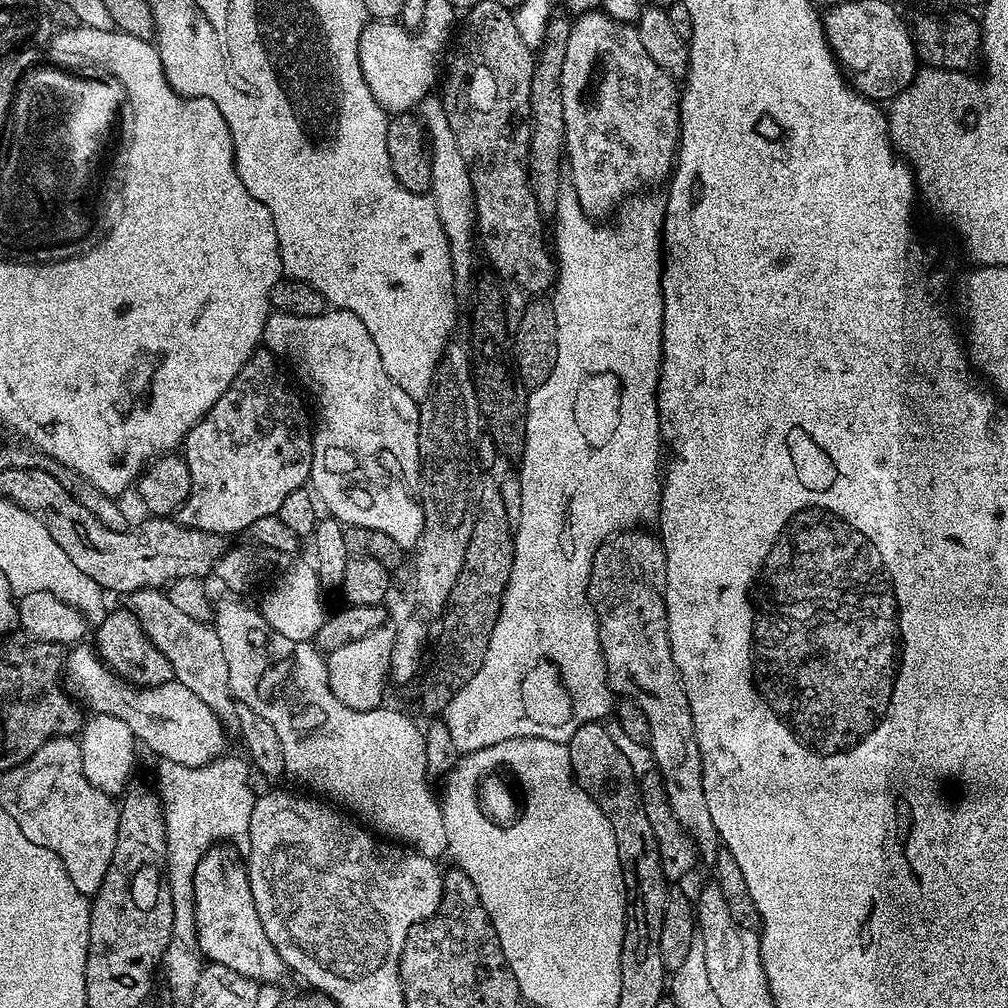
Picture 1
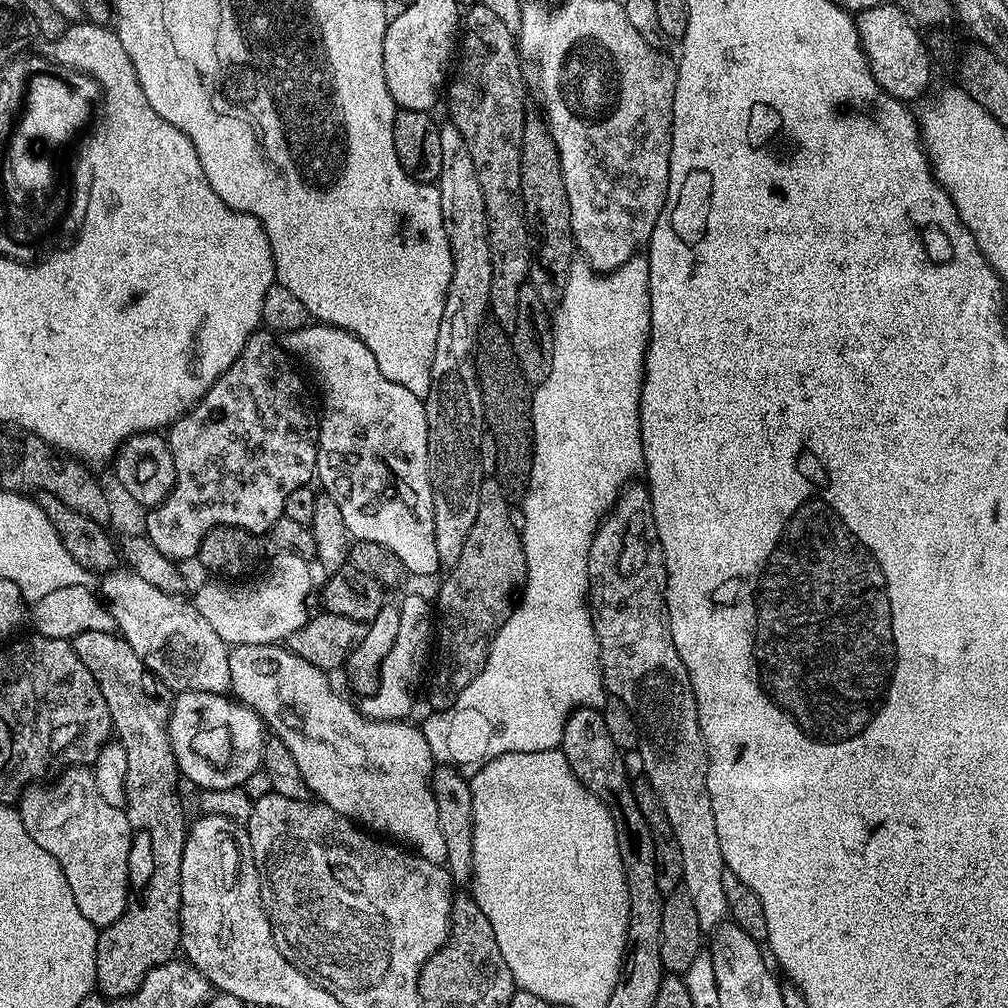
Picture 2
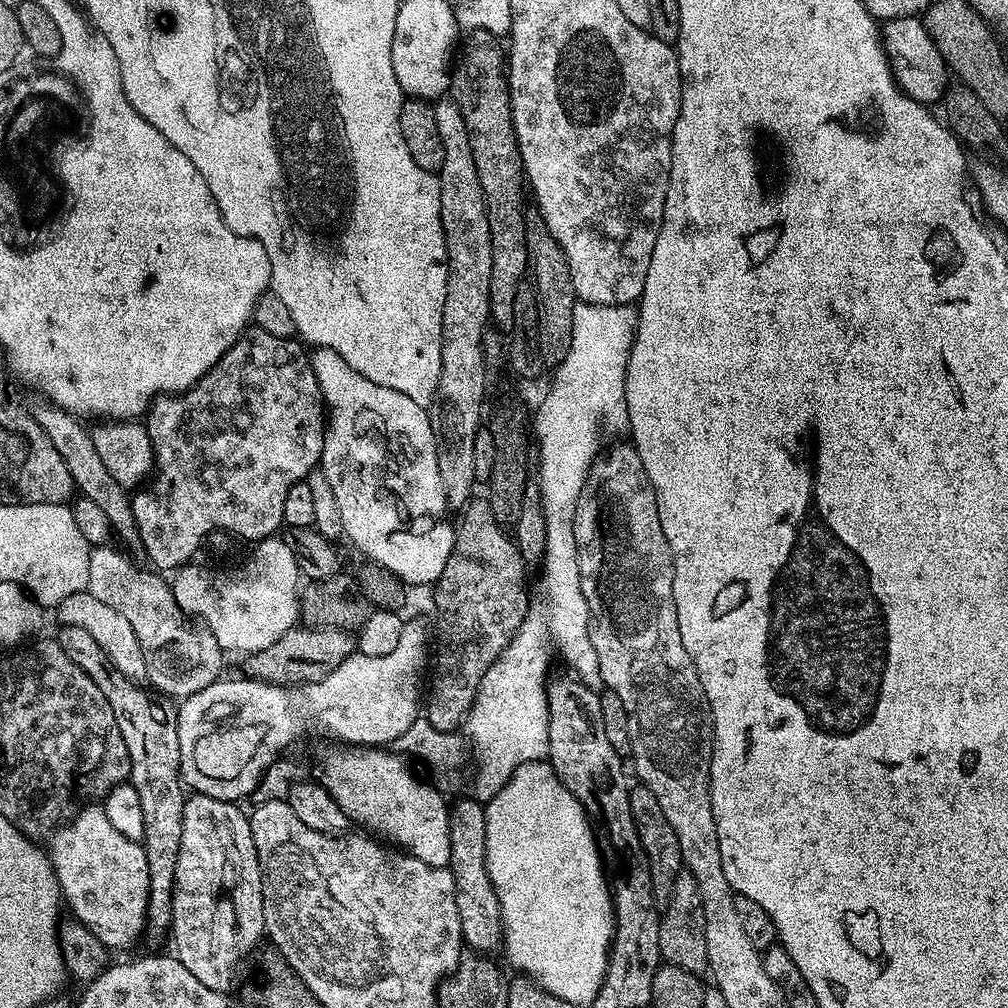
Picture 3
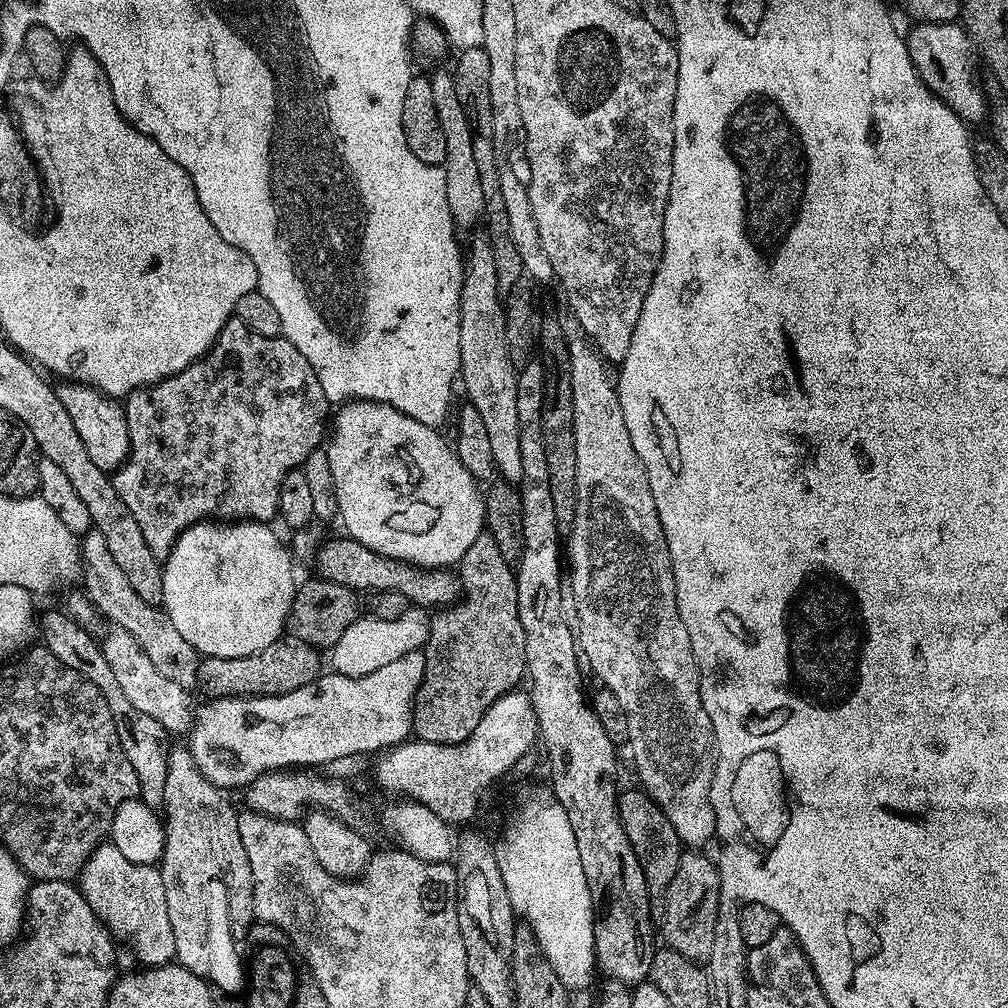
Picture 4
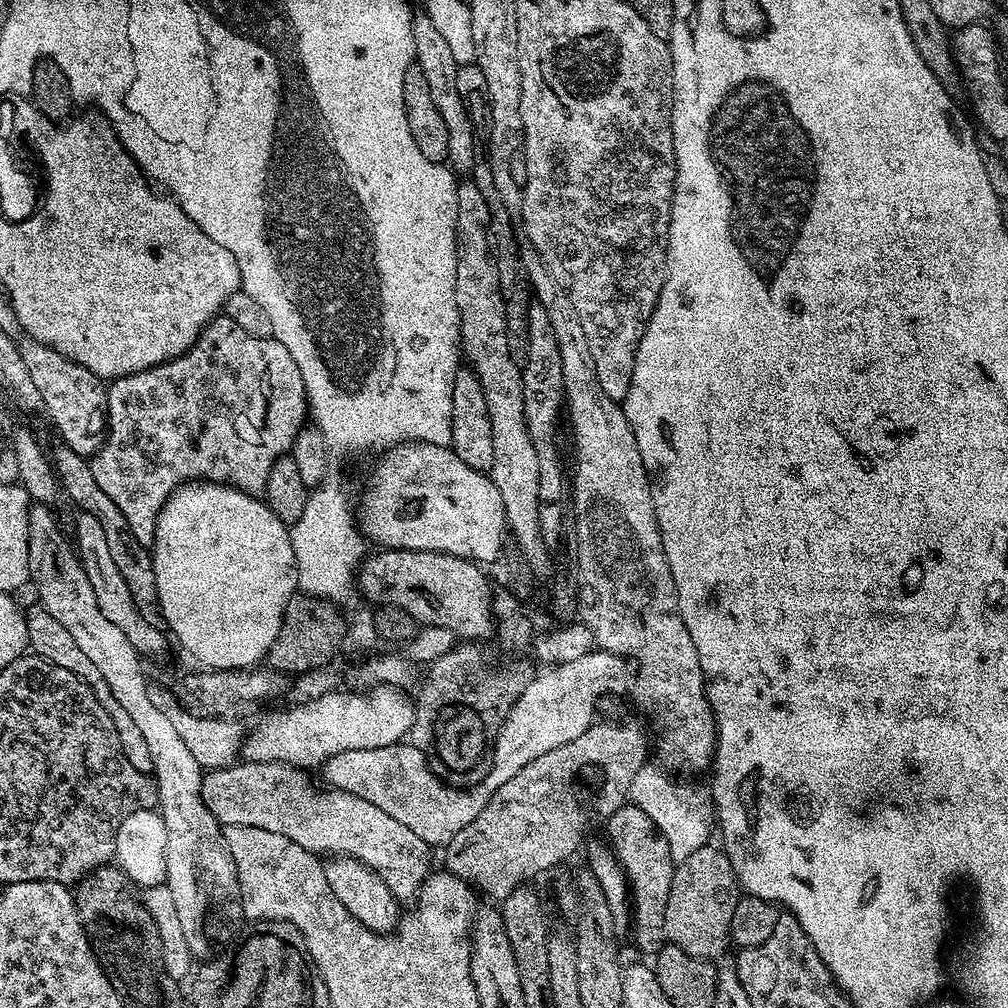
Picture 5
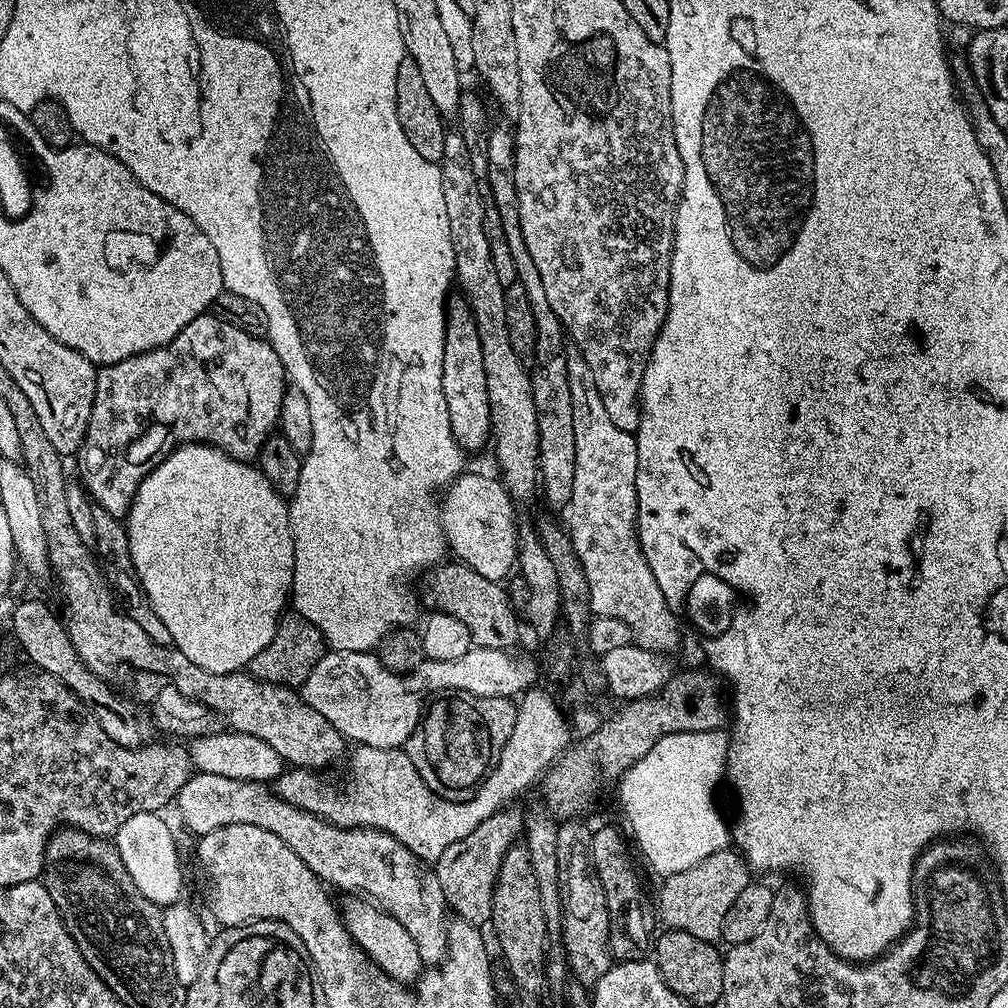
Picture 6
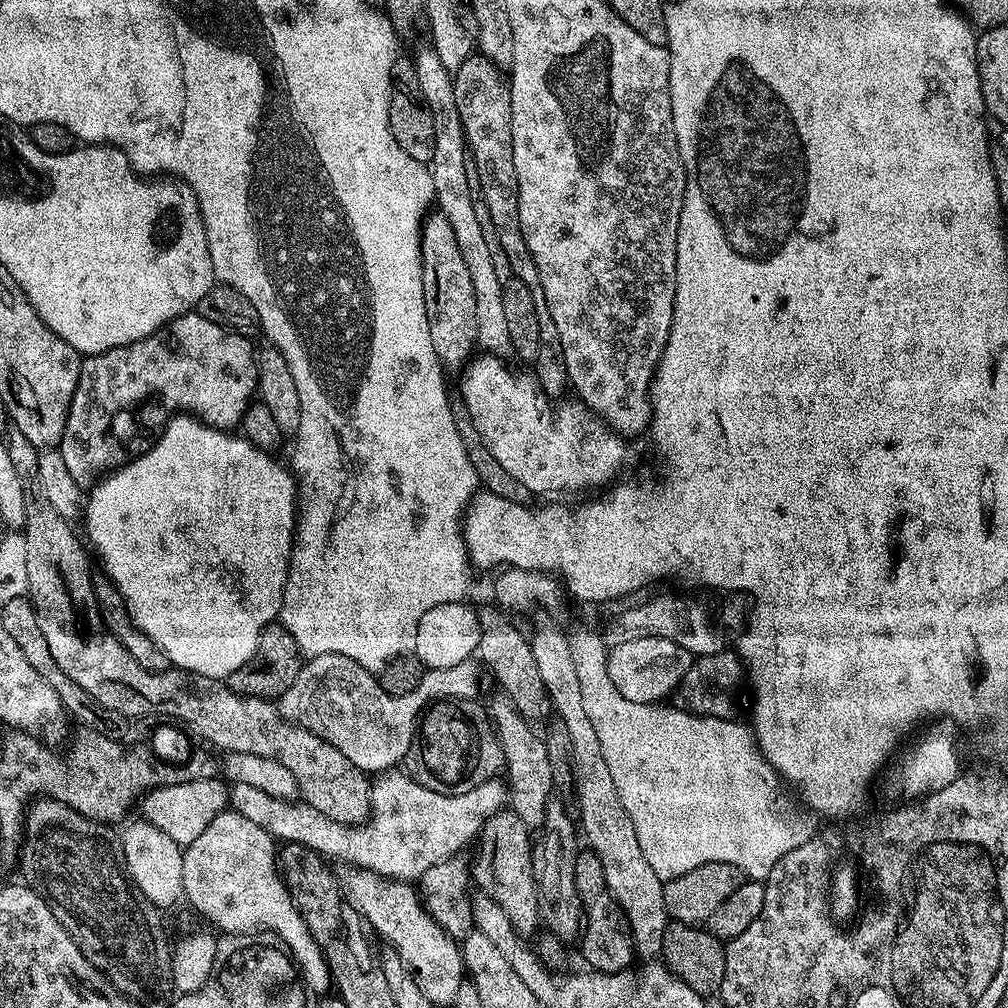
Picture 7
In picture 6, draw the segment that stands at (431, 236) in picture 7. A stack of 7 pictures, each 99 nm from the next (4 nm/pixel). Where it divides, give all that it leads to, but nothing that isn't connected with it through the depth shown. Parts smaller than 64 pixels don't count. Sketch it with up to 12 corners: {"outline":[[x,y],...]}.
{"outline":[[446,305],[442,394],[465,454],[489,447],[492,407],[478,322]]}

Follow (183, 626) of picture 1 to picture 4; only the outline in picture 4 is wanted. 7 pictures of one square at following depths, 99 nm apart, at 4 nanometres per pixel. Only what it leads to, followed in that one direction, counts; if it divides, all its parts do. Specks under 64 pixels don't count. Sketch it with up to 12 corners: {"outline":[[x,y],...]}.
{"outline":[[90,530],[79,541],[83,591],[183,688],[201,655],[157,605],[134,594]]}

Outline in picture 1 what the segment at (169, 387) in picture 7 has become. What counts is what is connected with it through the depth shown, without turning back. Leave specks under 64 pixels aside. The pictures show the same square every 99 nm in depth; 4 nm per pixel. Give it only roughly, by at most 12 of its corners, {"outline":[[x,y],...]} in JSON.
{"outline":[[257,350],[186,434],[183,527],[225,538],[312,474],[313,421]]}

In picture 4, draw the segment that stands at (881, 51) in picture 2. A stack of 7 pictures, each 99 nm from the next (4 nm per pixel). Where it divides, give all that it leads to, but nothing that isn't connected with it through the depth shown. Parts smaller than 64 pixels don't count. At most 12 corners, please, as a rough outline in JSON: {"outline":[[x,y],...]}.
{"outline":[[963,23],[915,25],[922,82],[969,126],[990,103]]}

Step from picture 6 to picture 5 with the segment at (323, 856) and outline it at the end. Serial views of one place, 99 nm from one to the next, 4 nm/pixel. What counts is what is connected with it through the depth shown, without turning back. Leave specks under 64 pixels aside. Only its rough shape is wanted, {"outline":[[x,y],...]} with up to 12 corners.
{"outline":[[303,768],[204,772],[221,825],[258,826],[374,870],[397,901],[433,849],[374,802]]}

